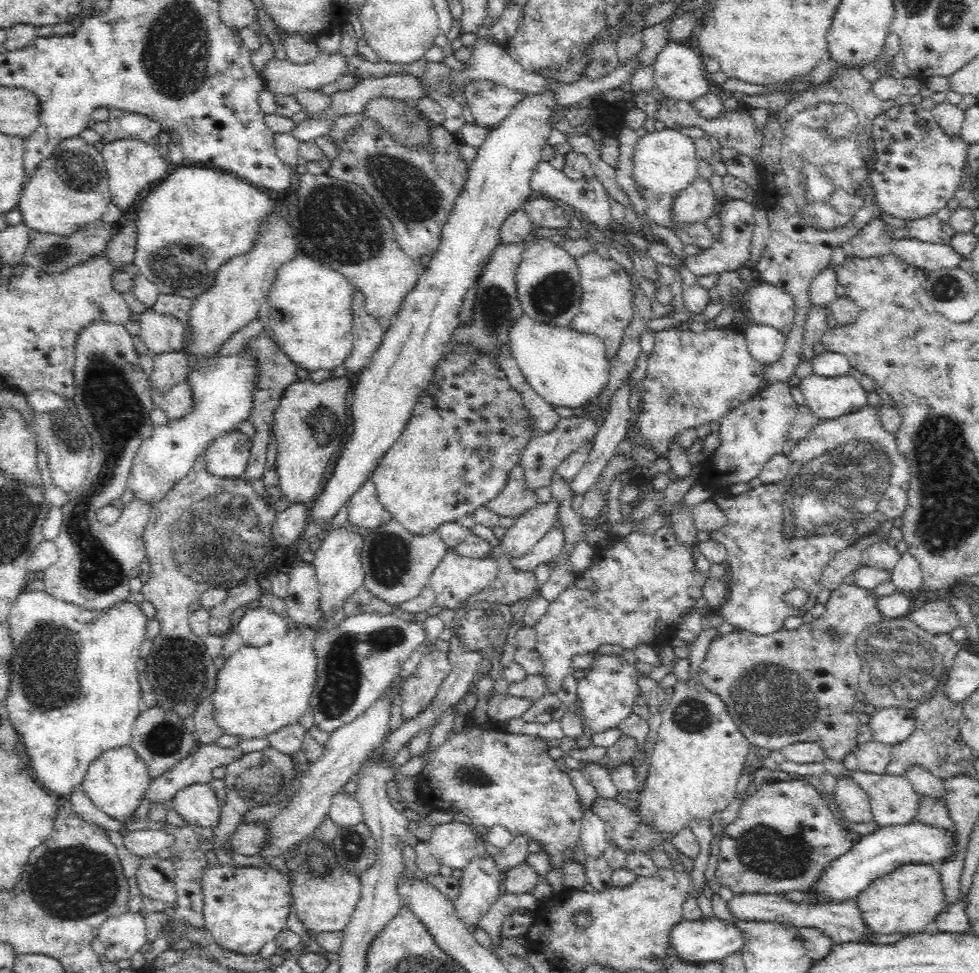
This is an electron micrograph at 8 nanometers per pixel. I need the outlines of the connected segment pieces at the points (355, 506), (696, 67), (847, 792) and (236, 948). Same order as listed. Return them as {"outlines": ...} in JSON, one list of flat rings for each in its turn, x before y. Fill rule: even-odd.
{"outlines":[[[368,478,349,498,346,507,350,522,355,526,363,526,367,530,393,520,392,513,380,503,372,478]],[[670,42,653,68,656,87,669,98,692,102,715,91,702,58,688,46]],[[850,776,838,777,834,796,838,808,842,811,843,821,848,820,854,824,872,822,873,815,868,795]],[[209,863,202,878,204,887,203,913,205,928,213,936,214,942,233,954,260,954,260,948,274,940,286,925,292,898,289,894,289,877,271,869,256,867,236,867,230,864]]]}

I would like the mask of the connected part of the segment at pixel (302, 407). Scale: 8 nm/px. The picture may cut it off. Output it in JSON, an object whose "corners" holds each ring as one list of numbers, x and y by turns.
{"corners":[[330,377,320,383,306,379,286,388,280,406,274,412,272,432,277,448,276,483,290,503,309,506,321,494,326,468,332,456,342,448,342,444,330,444,330,440,336,440,342,434,344,422,348,420,348,392,350,384,346,377]]}

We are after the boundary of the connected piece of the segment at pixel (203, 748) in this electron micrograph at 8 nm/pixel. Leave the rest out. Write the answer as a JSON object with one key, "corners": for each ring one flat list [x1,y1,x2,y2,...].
{"corners":[[213,743,199,744,190,756,151,779,143,799,152,804,169,804,180,789,192,784,209,783,214,767,229,765,243,754,235,747,218,748]]}

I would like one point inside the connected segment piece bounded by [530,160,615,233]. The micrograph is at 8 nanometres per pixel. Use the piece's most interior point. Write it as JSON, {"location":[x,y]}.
{"location":[589,197]}

